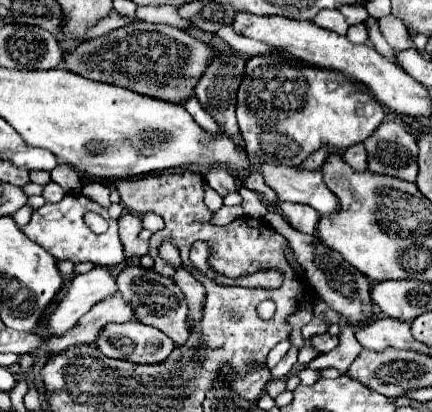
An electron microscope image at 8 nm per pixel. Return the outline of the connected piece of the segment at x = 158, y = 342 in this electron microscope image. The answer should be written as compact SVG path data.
M135 320L127 324L107 324L93 344L109 358L123 358L137 364L163 362L175 348L161 330Z

